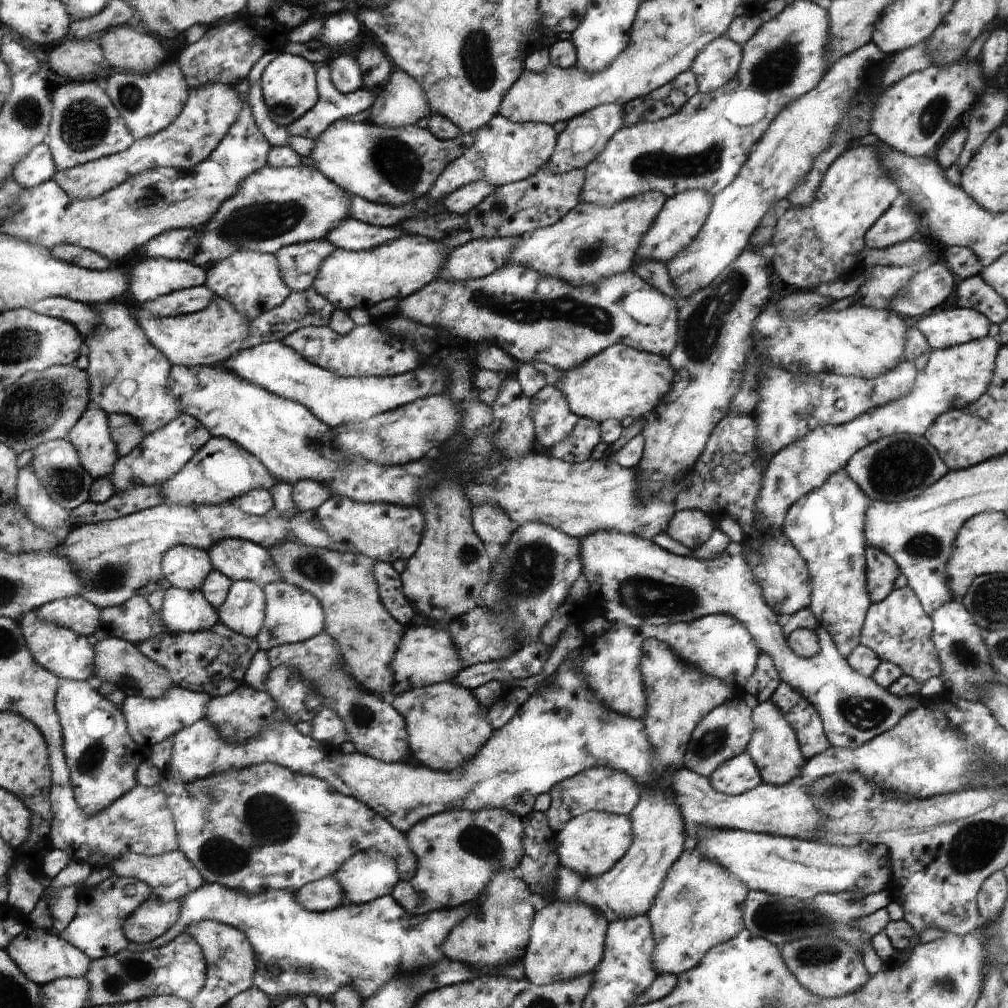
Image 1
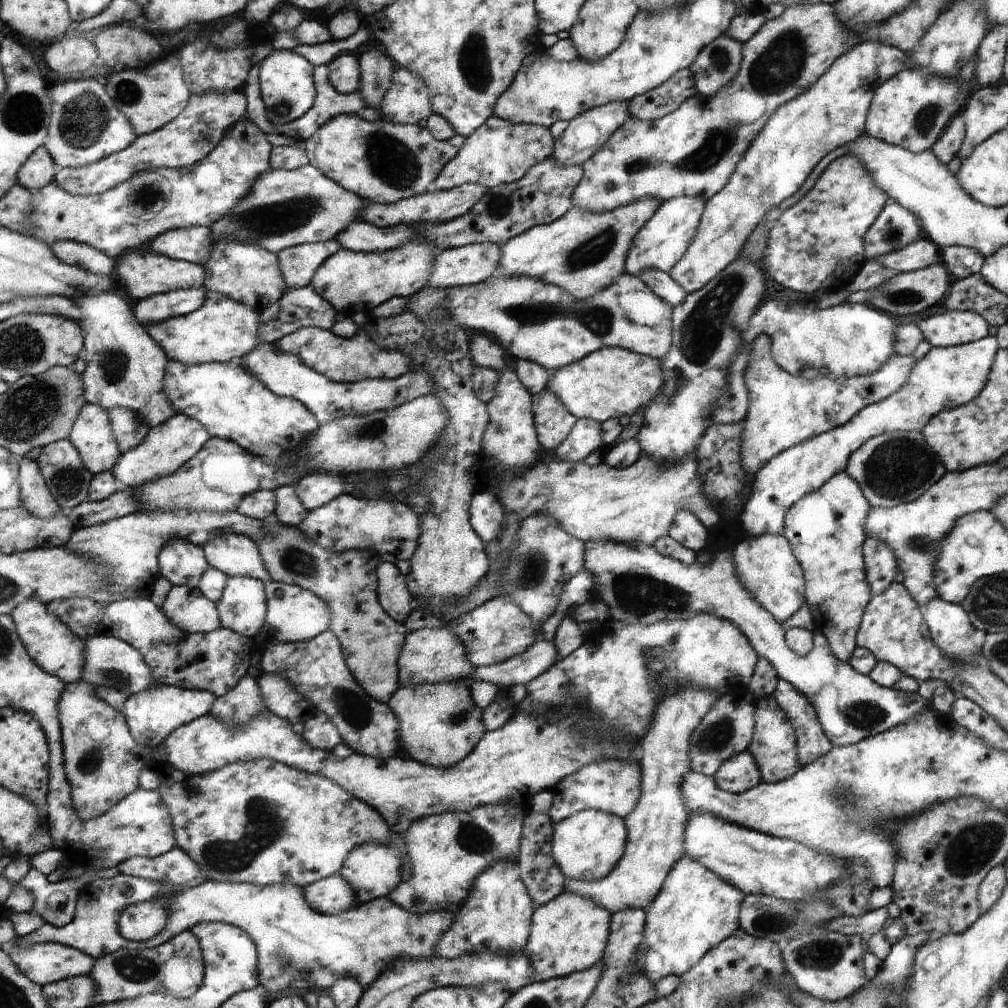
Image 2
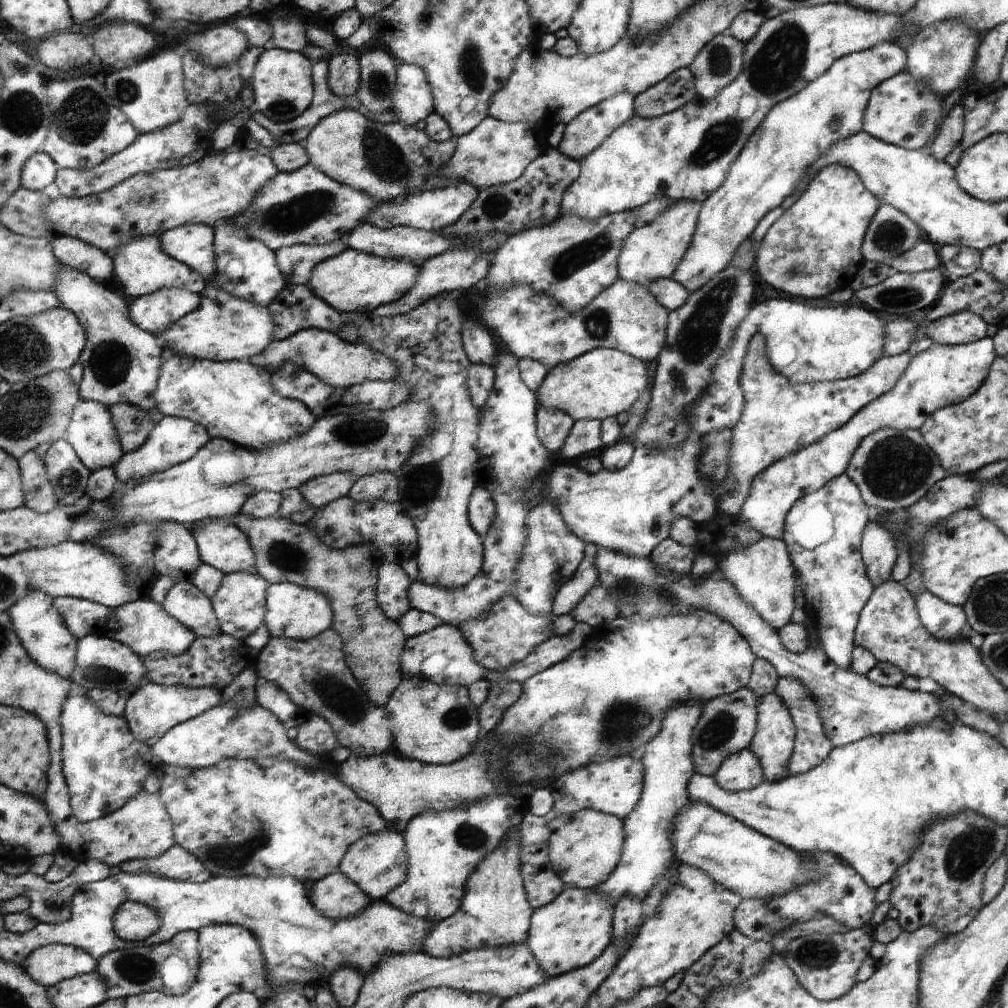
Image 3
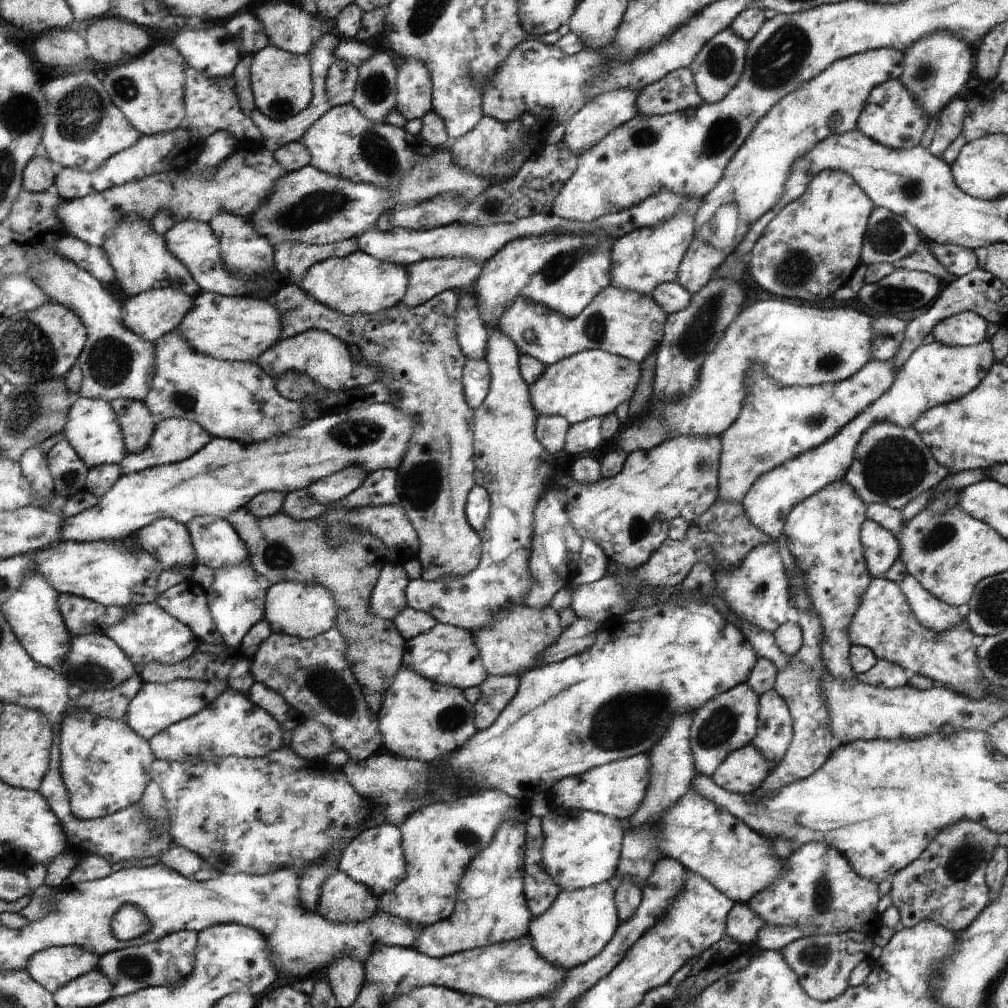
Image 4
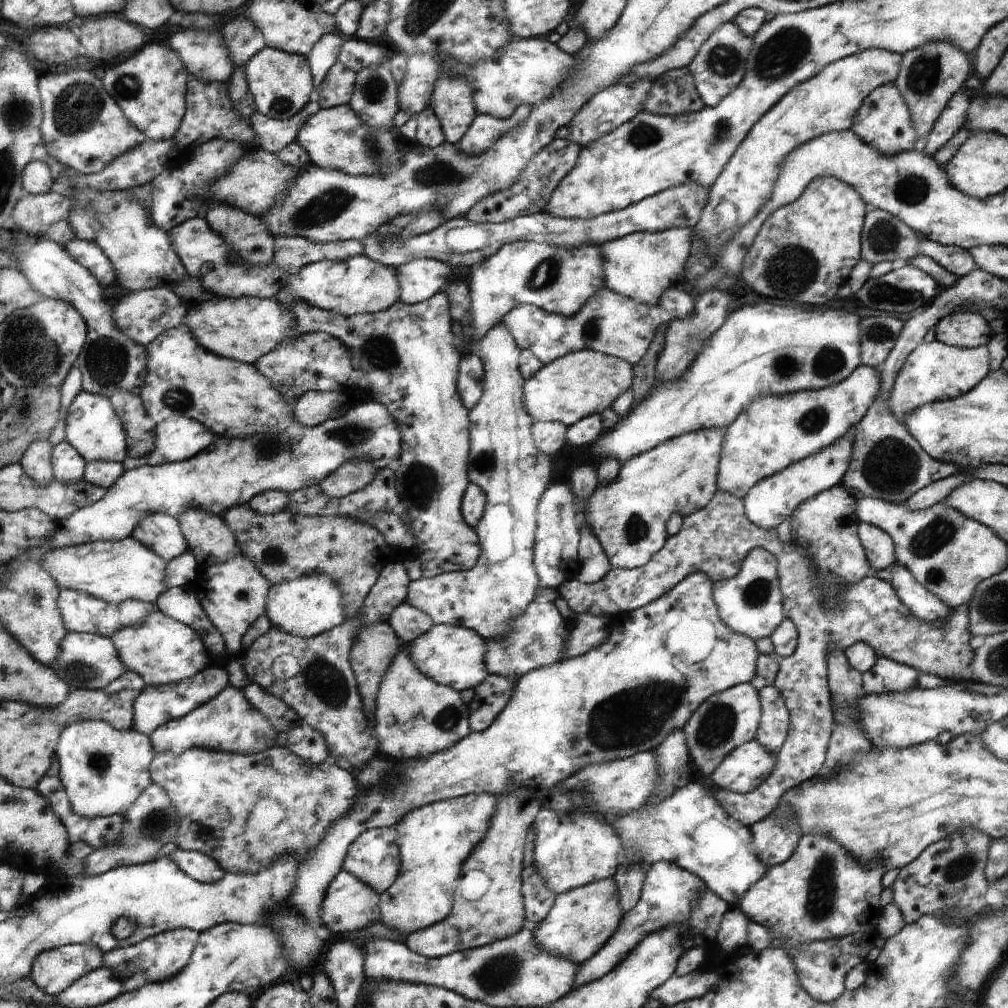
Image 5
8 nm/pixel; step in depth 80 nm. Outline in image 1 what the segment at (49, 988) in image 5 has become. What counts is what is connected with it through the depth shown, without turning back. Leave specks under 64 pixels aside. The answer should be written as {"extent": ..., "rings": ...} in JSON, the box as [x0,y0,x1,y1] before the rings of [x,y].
{"extent":[5,927,92,986],"rings":[[[26,927],[16,939],[5,948],[19,968],[31,981],[44,986],[53,980],[66,977],[84,977],[92,966],[92,960],[81,949],[47,929]]]}

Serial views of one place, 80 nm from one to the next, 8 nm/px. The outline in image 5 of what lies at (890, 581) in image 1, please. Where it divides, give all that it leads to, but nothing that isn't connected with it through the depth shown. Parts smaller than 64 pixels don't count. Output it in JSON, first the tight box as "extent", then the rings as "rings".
{"extent":[861,522,896,571],"rings":[[[862,522],[861,543],[866,544],[865,552],[870,552],[869,564],[874,564],[873,571],[886,570],[896,564],[894,541],[881,528]]]}

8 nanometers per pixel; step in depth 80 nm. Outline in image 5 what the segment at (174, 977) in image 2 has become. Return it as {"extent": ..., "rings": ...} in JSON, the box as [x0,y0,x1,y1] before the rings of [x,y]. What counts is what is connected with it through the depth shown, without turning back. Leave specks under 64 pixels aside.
{"extent":[103,929,200,993],"rings":[[[174,929],[151,936],[135,945],[105,953],[103,966],[109,968],[121,980],[124,992],[127,993],[144,987],[145,984],[162,982],[177,975],[191,962],[198,938],[200,938],[200,933],[195,930]]]}

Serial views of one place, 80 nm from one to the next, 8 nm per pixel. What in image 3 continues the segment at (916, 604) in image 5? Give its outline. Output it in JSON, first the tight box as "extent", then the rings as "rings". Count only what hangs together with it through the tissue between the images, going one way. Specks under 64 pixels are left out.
{"extent":[917,590,967,641],"rings":[[[922,590],[917,598],[921,623],[938,640],[960,641],[966,636],[967,616],[963,607],[940,600],[934,593]]]}

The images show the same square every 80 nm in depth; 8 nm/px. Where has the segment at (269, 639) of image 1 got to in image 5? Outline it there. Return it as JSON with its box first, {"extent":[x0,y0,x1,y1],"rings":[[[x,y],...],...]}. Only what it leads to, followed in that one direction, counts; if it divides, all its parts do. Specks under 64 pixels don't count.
{"extent":[265,574,345,639],"rings":[[[326,574],[282,581],[280,584],[272,585],[265,615],[274,626],[285,629],[287,633],[309,639],[345,622],[345,604],[341,592],[342,585],[334,582]]]}

